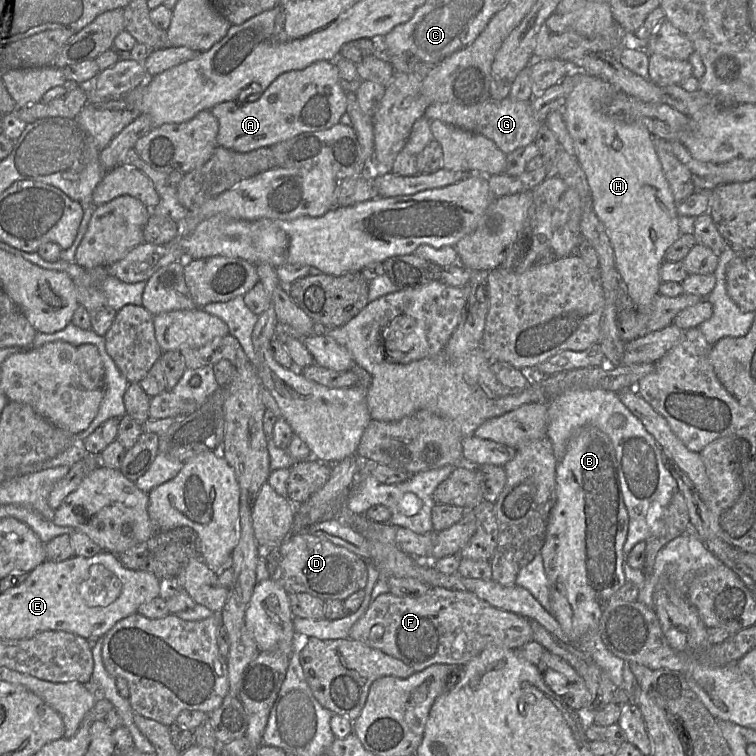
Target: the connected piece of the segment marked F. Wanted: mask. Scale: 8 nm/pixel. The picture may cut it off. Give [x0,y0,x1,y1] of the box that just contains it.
[348,587,533,672]

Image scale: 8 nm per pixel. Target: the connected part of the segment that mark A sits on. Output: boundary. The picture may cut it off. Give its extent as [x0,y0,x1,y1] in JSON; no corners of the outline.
[210,60,347,153]

